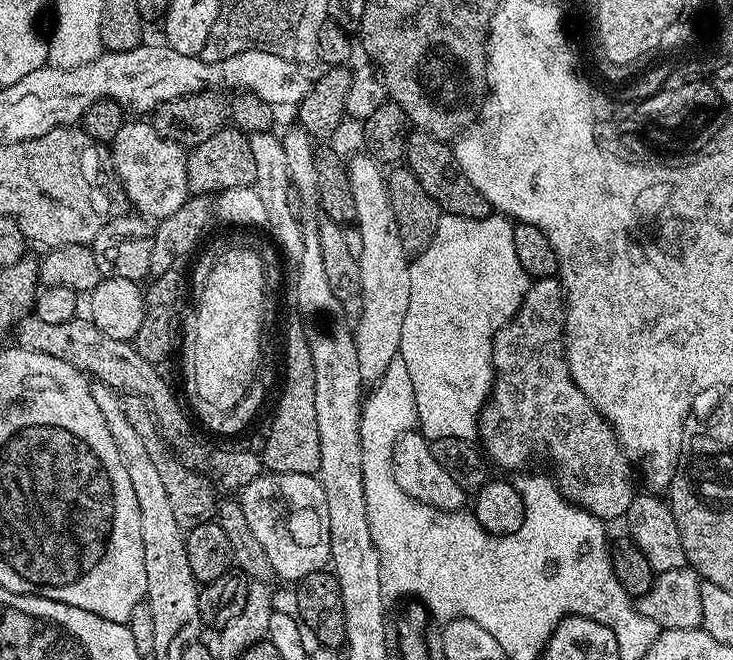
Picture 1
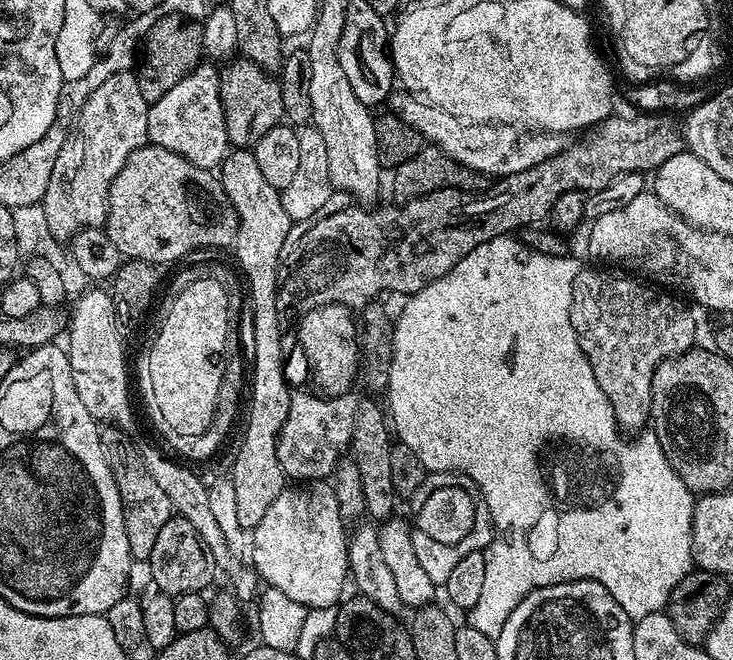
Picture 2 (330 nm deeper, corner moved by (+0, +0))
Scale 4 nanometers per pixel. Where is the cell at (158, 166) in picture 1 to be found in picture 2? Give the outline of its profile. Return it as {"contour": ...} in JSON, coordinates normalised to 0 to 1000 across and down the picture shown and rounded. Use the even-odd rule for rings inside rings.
{"contour":[[[274,94],[269,97],[266,106],[254,112],[254,118],[248,118],[248,124],[243,124],[243,130],[226,136],[226,142],[221,142],[221,148],[203,156],[202,211],[206,217],[221,221],[226,227],[237,227],[237,233],[248,233],[248,239],[265,245],[265,252],[289,258],[306,244],[306,238],[314,229],[314,220],[300,147],[300,103],[293,95]]]}

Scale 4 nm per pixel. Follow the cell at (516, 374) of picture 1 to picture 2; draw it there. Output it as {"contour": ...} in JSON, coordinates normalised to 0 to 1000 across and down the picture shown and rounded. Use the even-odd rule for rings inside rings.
{"contour":[[[801,405],[787,414],[786,426],[782,427],[780,492],[791,514],[797,541],[816,573],[816,585],[821,585],[821,597],[827,597],[835,611],[840,641],[853,656],[862,658],[885,641],[892,561],[906,545],[917,545],[945,527],[951,520],[950,485],[937,467],[940,462],[915,441],[902,439],[857,415],[846,417],[851,418],[834,418],[829,412],[812,412]]]}

